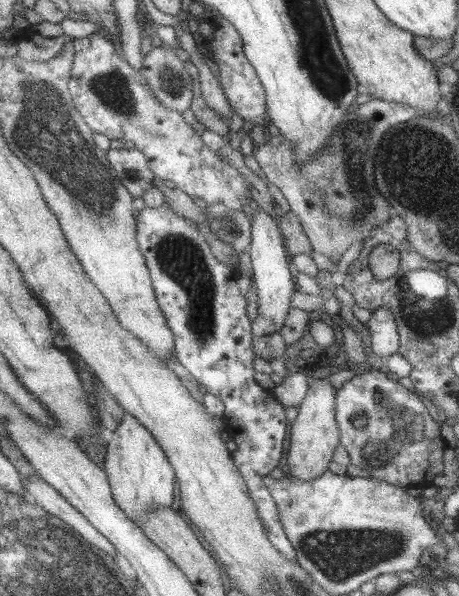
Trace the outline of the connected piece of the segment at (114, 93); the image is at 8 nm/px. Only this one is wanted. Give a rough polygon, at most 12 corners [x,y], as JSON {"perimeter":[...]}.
{"perimeter":[[36,31],[29,61],[73,43],[69,82],[93,132],[132,142],[153,176],[241,209],[249,181],[161,105],[108,36]]}

